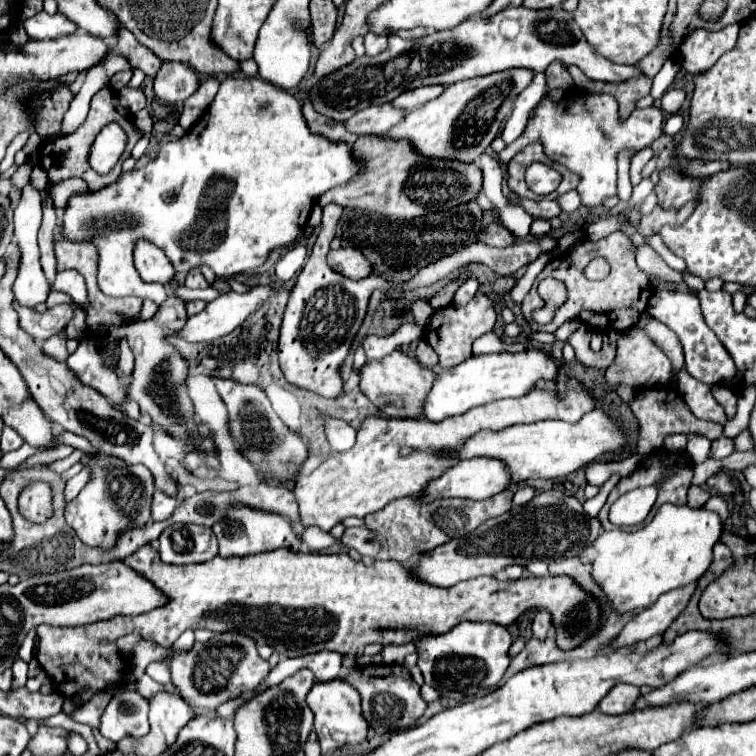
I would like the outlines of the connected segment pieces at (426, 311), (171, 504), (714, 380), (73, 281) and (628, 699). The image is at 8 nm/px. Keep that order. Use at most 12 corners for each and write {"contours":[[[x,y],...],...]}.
{"contours":[[[427,299],[415,301],[411,315],[421,327],[427,325],[433,309]],[[157,489],[151,507],[153,521],[169,519],[177,499]],[[653,291],[647,311],[677,333],[685,369],[709,387],[735,361],[695,295]],[[73,269],[57,273],[53,289],[87,303],[85,279]],[[613,687],[599,703],[607,715],[631,711],[639,687]]]}

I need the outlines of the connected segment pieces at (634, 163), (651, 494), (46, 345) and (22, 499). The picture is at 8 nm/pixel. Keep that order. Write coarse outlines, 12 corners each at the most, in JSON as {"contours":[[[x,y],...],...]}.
{"contours":[[[647,147],[631,159],[631,181],[639,183],[641,169],[653,157]],[[657,485],[621,495],[609,521],[631,527],[645,521],[657,499]],[[65,331],[43,341],[41,349],[57,361],[67,361]],[[35,481],[19,495],[29,521],[51,517],[51,487]]]}

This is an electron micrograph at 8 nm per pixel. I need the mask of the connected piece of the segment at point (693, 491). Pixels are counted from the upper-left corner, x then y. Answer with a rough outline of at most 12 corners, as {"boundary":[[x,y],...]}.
{"boundary":[[703,487],[689,489],[687,505],[699,509],[711,495]]}

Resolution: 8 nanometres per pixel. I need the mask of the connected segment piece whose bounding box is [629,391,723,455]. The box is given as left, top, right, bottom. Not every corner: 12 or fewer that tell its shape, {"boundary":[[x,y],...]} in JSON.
{"boundary":[[675,391],[635,393],[637,451],[651,453],[665,435],[723,435],[723,425],[697,419]]}

